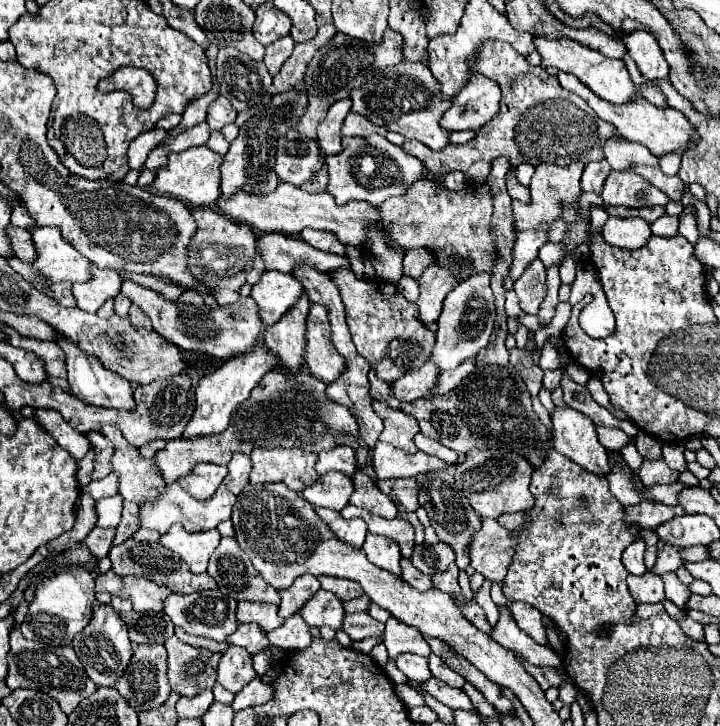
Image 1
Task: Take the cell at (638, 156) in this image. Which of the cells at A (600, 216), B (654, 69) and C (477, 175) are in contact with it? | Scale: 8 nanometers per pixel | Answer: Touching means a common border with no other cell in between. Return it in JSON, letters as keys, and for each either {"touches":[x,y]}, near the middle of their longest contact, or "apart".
{"A":"apart","B":"apart","C":{"touches":[605,143]}}

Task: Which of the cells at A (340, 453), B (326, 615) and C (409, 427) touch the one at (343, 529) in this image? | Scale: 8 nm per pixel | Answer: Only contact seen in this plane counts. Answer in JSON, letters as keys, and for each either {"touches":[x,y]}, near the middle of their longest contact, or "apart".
{"A":"apart","B":"apart","C":"apart"}

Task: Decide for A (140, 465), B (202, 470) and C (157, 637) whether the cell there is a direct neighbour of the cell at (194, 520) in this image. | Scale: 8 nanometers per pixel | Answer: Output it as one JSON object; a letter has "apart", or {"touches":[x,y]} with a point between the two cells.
{"A":{"touches":[156,496]},"B":{"touches":[196,498]},"C":"apart"}

